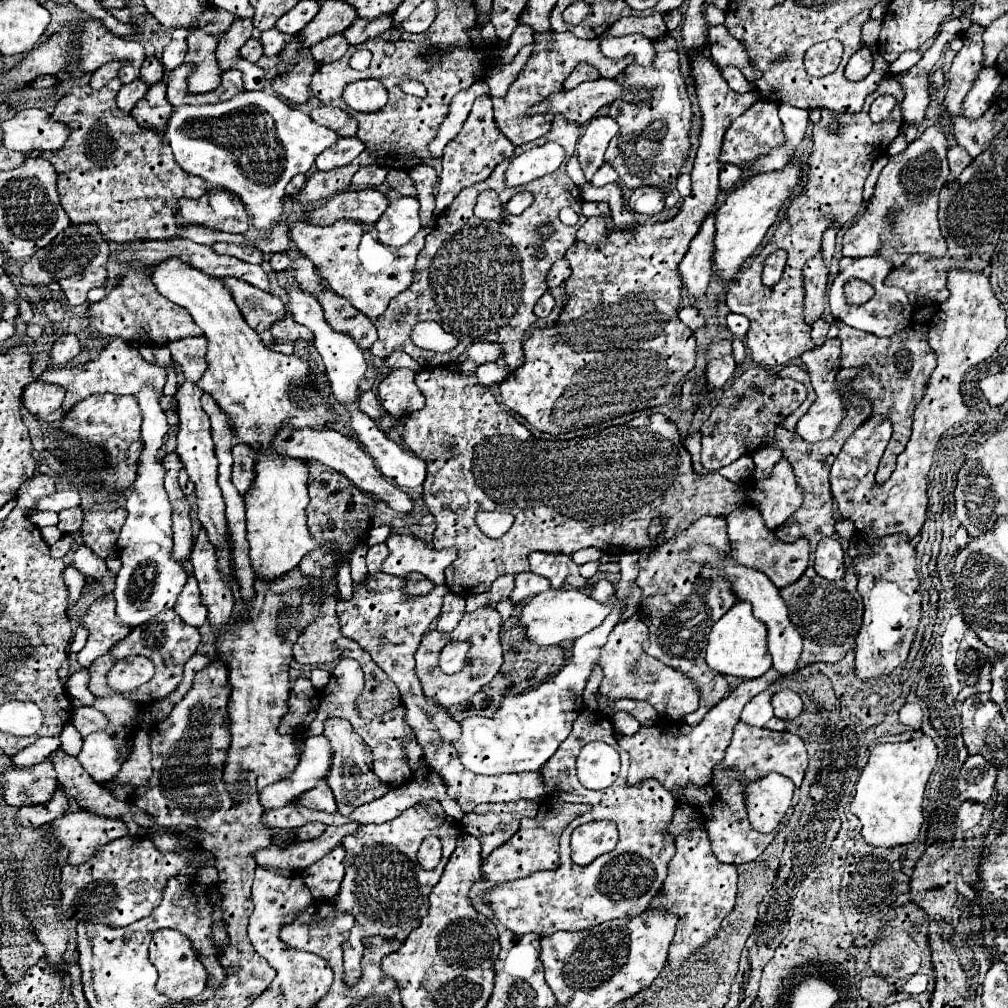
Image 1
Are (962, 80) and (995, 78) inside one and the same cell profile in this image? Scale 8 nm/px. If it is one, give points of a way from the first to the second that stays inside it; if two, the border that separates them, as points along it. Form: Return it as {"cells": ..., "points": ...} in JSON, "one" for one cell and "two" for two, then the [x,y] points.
{"cells":"two","points":[[962,115],[961,106],[963,100],[977,81],[977,78],[979,78],[979,72],[981,72],[983,67]]}

